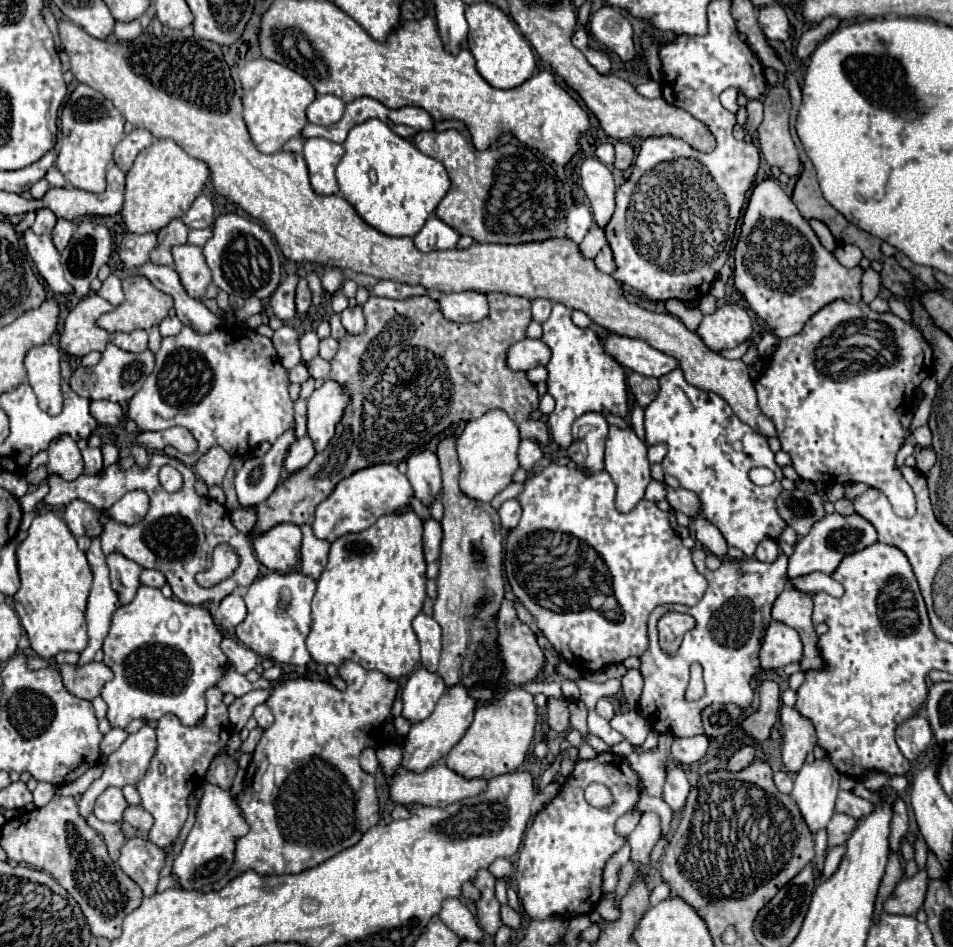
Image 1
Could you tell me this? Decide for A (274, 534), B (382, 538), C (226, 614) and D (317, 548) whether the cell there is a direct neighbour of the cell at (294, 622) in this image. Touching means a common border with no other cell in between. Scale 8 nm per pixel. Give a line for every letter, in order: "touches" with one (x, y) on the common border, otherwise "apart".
A: touches (281, 572)
B: touches (311, 623)
C: touches (245, 613)
D: touches (306, 575)

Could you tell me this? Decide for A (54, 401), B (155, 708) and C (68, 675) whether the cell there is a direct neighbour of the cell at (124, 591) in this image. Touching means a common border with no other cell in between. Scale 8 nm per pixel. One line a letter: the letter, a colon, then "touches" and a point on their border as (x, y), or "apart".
A: apart
B: touches (133, 597)
C: apart

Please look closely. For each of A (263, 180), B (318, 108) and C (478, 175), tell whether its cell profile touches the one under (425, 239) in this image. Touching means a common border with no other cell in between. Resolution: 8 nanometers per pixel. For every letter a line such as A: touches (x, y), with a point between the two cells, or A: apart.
A: touches (432, 250)
B: apart
C: touches (447, 224)

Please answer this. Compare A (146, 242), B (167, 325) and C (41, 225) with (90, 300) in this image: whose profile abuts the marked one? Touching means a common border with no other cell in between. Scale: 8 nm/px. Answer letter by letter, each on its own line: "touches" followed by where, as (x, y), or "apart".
A: apart
B: apart
C: apart

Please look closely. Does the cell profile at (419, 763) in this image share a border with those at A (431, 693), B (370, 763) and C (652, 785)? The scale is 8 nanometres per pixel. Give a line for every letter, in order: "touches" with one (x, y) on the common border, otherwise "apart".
A: touches (432, 710)
B: apart
C: apart

